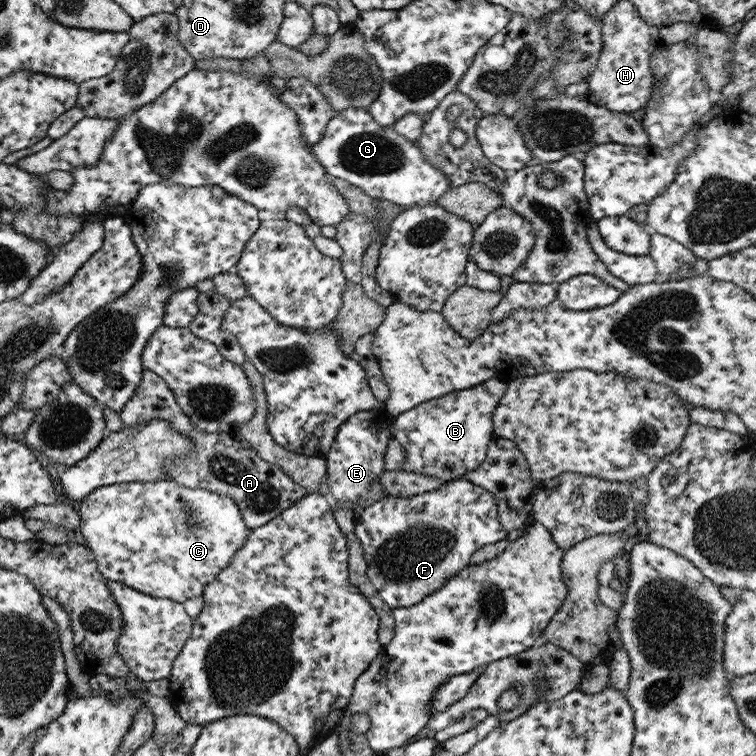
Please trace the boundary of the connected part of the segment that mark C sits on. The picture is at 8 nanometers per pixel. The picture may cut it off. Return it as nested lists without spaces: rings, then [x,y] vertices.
[[[168,478],[163,481],[132,481],[96,488],[84,497],[78,512],[81,516],[78,529],[84,536],[85,545],[93,552],[97,569],[105,579],[181,604],[190,598],[202,596],[204,588],[230,564],[230,559],[250,535],[242,512],[230,496],[202,488],[186,488]]]

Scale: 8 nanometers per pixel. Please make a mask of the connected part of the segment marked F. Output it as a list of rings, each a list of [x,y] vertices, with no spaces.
[[[464,478],[456,479],[455,481],[440,486],[438,489],[423,492],[422,494],[417,494],[412,497],[394,497],[392,495],[382,497],[362,510],[360,514],[356,515],[354,521],[355,533],[358,540],[360,540],[360,544],[362,544],[364,558],[367,562],[367,576],[374,585],[376,592],[380,595],[380,598],[384,600],[392,610],[398,607],[410,607],[413,604],[418,604],[421,600],[424,600],[425,596],[431,595],[434,591],[442,588],[448,580],[456,576],[463,568],[470,565],[470,559],[472,559],[474,552],[484,545],[506,539],[508,532],[504,526],[500,524],[500,520],[498,520],[498,506],[496,506],[494,494]]]

